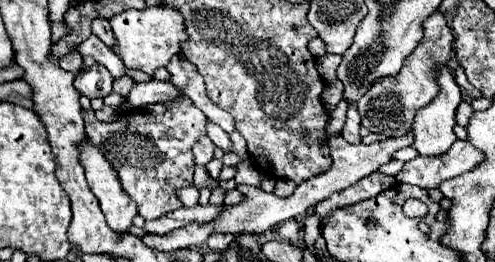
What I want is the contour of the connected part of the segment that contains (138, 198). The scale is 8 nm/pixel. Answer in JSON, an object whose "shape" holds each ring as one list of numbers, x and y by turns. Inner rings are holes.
{"shape":[[177,96,175,100,165,102,165,114,159,116,143,110,125,110,113,122,99,122,93,110,89,110,83,118,85,134,117,168,125,192,135,200,137,210,145,220,157,220,159,216,181,208,175,190,193,184,195,164,191,148,207,134,205,114,187,96],[155,118,161,118,161,124]]}

